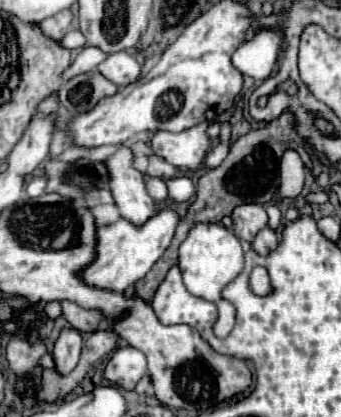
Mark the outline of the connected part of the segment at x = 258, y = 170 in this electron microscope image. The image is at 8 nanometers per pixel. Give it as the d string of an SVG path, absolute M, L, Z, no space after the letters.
M286 113L282 117L278 117L276 121L272 121L270 125L266 125L262 131L260 129L250 131L250 133L242 135L236 143L232 143L226 159L222 161L222 165L206 171L198 179L196 201L188 207L186 215L180 219L180 225L176 227L176 233L174 233L174 239L172 239L170 247L156 261L156 265L148 271L148 275L142 277L140 281L136 281L134 295L148 301L148 303L152 301L152 297L154 297L158 285L164 281L168 269L178 265L178 247L184 241L184 237L188 235L188 231L192 229L192 225L196 225L196 223L220 223L222 217L230 215L232 209L236 205L242 205L242 203L260 203L260 205L270 203L270 199L276 193L274 187L278 187L280 157L286 149L296 149L300 155L308 157L308 147L302 143L298 133L294 131L292 117L288 117Z

